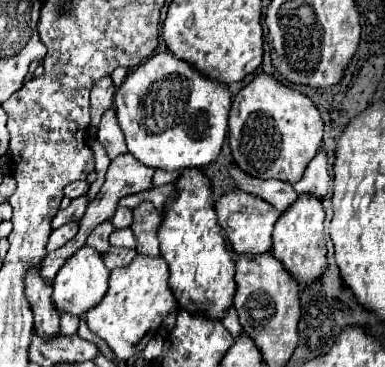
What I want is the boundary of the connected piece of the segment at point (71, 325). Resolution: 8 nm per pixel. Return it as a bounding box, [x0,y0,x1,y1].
[61,314,79,336]

